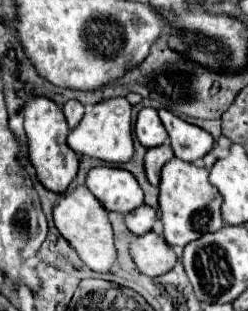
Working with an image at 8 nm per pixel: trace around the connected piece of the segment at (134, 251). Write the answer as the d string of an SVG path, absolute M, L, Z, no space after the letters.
M155 231L139 235L131 243L131 255L133 255L139 271L149 277L169 273L169 269L173 269L177 263L175 251L167 245L165 237L161 237Z

